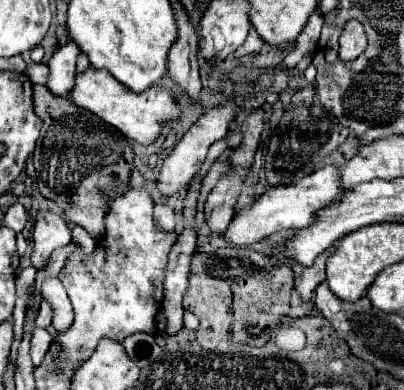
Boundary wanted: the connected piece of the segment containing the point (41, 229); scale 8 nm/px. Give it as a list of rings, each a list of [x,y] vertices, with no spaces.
[[[40,210],[36,214],[34,232],[32,232],[34,240],[34,248],[30,252],[32,266],[36,270],[42,270],[48,264],[50,254],[58,246],[66,246],[72,240],[70,232],[72,232],[70,224],[60,214],[54,214],[50,210]]]

